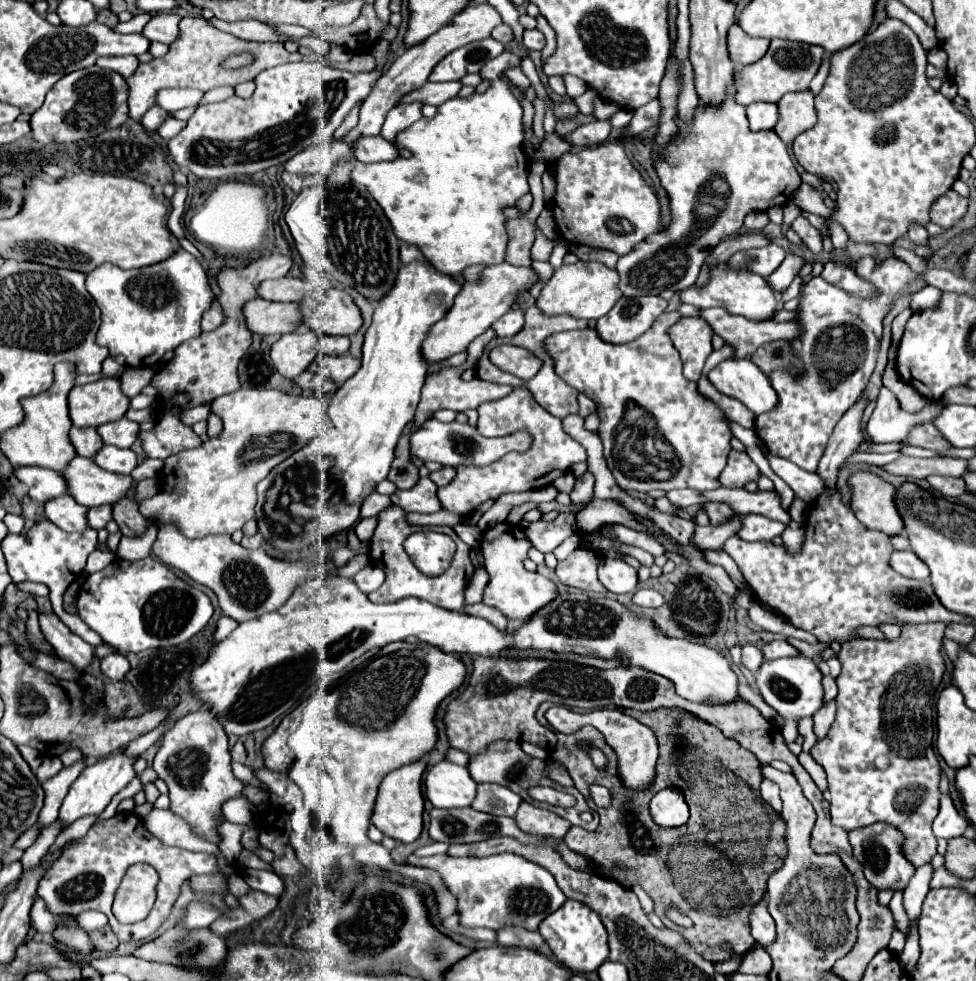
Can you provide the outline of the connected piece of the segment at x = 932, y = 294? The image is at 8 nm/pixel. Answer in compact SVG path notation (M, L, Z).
M926 286L924 290L920 290L910 298L910 310L922 312L924 308L930 308L932 304L936 304L936 300L940 300L940 290L934 286Z

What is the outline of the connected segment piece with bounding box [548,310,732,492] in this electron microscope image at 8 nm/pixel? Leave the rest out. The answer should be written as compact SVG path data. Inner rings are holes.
M662 312L656 322L648 328L648 332L644 332L640 338L628 342L628 344L608 344L604 340L600 340L598 332L592 330L592 328L584 328L584 330L572 330L572 332L564 332L564 334L556 334L552 336L552 340L548 340L548 352L552 354L552 358L556 360L556 372L560 372L560 378L562 380L568 380L568 384L572 384L572 388L576 388L578 392L584 392L588 398L592 398L598 406L598 414L600 414L600 438L604 442L604 458L606 458L606 464L610 468L610 472L616 476L616 482L620 484L620 488L624 490L636 490L636 492L652 492L656 488L660 490L674 490L674 488L692 488L692 490L712 490L712 488L720 488L720 472L724 470L726 466L726 458L732 450L730 446L730 440L732 440L732 430L730 430L730 422L726 418L726 414L704 394L698 392L698 384L696 382L690 382L682 376L682 362L680 362L680 356L674 348L674 344L670 342L668 338L668 328L672 324L676 324L676 318L680 318L678 312Z

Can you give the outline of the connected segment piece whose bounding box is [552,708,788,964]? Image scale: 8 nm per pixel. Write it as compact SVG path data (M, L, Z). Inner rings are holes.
M660 708L660 710L652 710L652 712L634 712L634 714L642 724L646 724L648 728L652 728L656 732L656 738L660 744L660 756L658 756L658 764L656 764L656 780L652 784L652 790L650 788L648 790L630 790L622 784L622 780L616 774L614 760L610 760L610 756L612 756L610 746L594 744L594 728L592 726L584 726L570 736L558 734L558 744L556 744L556 750L552 752L552 758L562 762L568 768L568 772L574 780L574 786L588 798L588 804L600 816L600 826L596 832L586 832L586 830L580 830L579 826L572 826L563 840L571 850L592 860L592 864L596 868L602 866L602 868L610 870L622 886L632 888L632 884L640 882L644 892L654 900L654 912L660 916L664 926L684 934L684 938L696 948L696 952L704 960L716 964L716 962L730 960L732 954L744 956L752 950L752 946L756 942L756 940L752 940L752 934L750 934L750 918L748 916L750 916L752 908L762 900L762 896L766 892L768 876L784 864L784 858L788 854L786 836L784 836L786 822L760 796L762 764L758 762L758 758L752 752L744 750L736 740L726 738L716 726L692 716L690 712L676 710L676 708L670 708L670 710ZM586 740L590 740L592 746L600 748L608 756L608 760L610 760L608 770L598 770L592 764L588 752L584 752L584 748L580 746ZM592 784L600 784L610 790L612 802L608 808L600 808L592 802L592 798L590 798ZM670 786L678 788L684 796L688 796L688 806L690 806L690 822L686 822L684 826L678 826L678 828L662 828L662 826L654 824L654 820L648 812L648 802L654 796L654 792L658 792L662 788L670 788ZM668 906L676 906L684 916L688 916L692 920L692 928L680 928L672 920L668 920L666 918ZM722 942L732 944L732 954L720 950Z

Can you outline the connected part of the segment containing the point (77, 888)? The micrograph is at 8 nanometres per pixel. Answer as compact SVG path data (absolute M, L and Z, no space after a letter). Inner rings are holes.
M116 814L114 818L92 826L82 840L78 840L74 846L66 848L66 852L52 864L52 868L38 882L38 896L46 902L48 912L54 914L54 916L78 916L82 910L100 910L110 918L112 924L118 924L118 940L120 942L130 942L130 940L142 942L142 940L150 938L150 934L154 930L158 930L160 924L166 920L166 916L170 912L170 906L172 906L172 902L176 902L176 898L180 894L180 886L186 880L190 880L192 876L198 876L198 874L214 874L214 872L218 872L218 858L214 854L190 852L190 850L184 850L184 848L164 846L164 844L160 844L160 840L156 840L156 836L152 836L144 828L144 822L138 816L134 816L134 814ZM136 862L146 862L146 864L152 864L156 870L160 870L160 890L158 890L156 904L154 904L154 908L152 908L152 912L146 920L136 922L136 924L122 924L112 914L112 898L114 898L116 888L120 886L120 880L122 880L126 868L130 864L136 864Z

